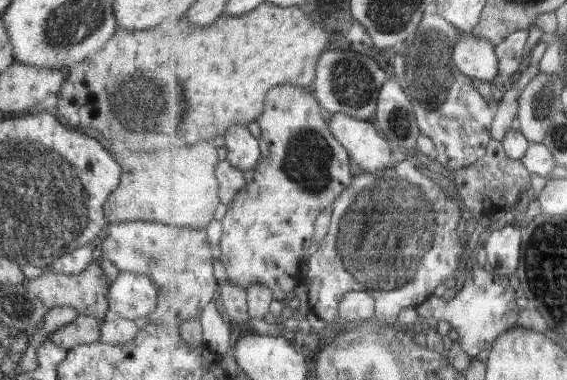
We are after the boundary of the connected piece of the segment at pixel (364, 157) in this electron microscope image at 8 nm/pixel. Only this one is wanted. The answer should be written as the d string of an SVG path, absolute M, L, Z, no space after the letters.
M331 113L332 125L335 136L347 146L355 160L363 171L379 173L385 169L398 165L395 161L395 148L389 138L381 135L378 127L375 127L369 119L357 119L349 113Z

